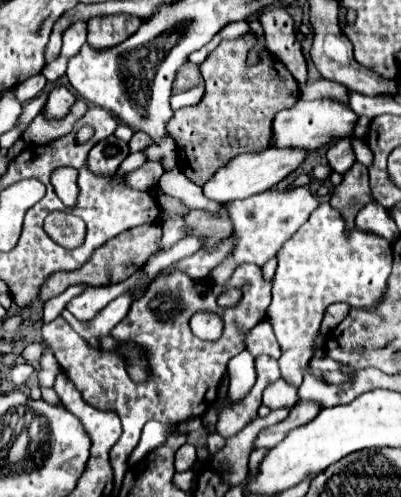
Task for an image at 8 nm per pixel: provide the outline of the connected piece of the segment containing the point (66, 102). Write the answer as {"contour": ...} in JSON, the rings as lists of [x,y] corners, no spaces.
{"contour":[[[57,86],[55,90],[49,92],[45,108],[51,118],[55,118],[55,116],[61,118],[61,116],[65,116],[65,112],[69,112],[73,102],[75,102],[75,94],[67,86]]]}

